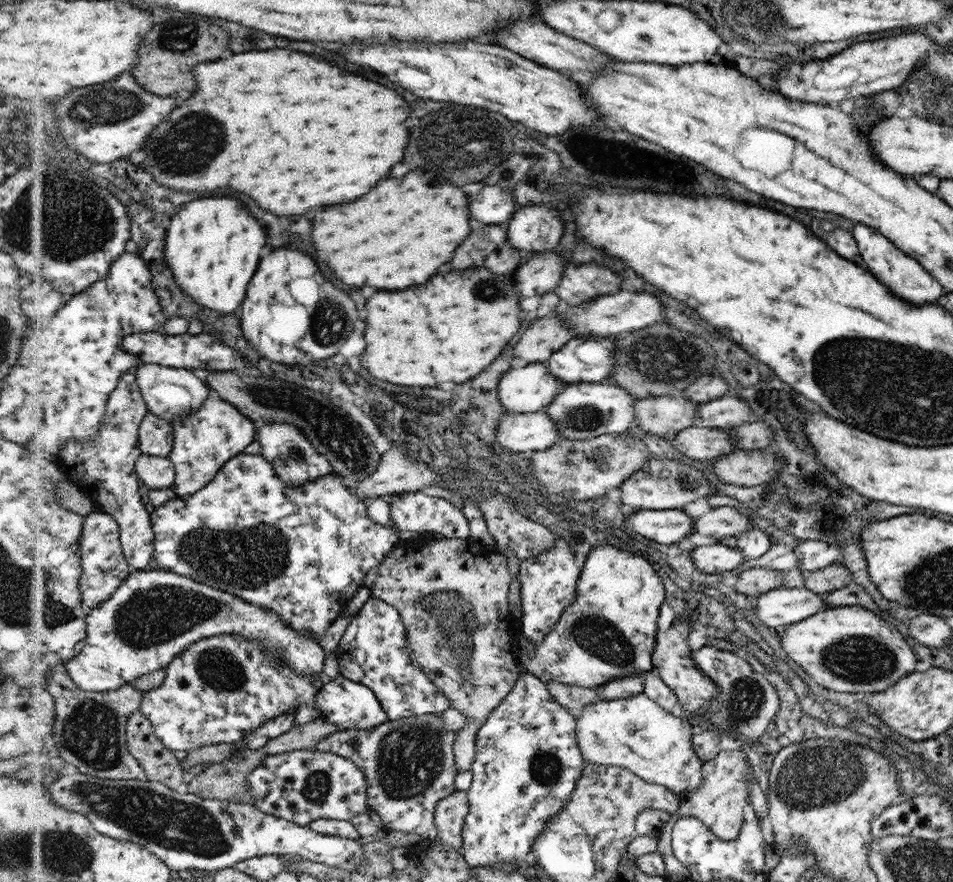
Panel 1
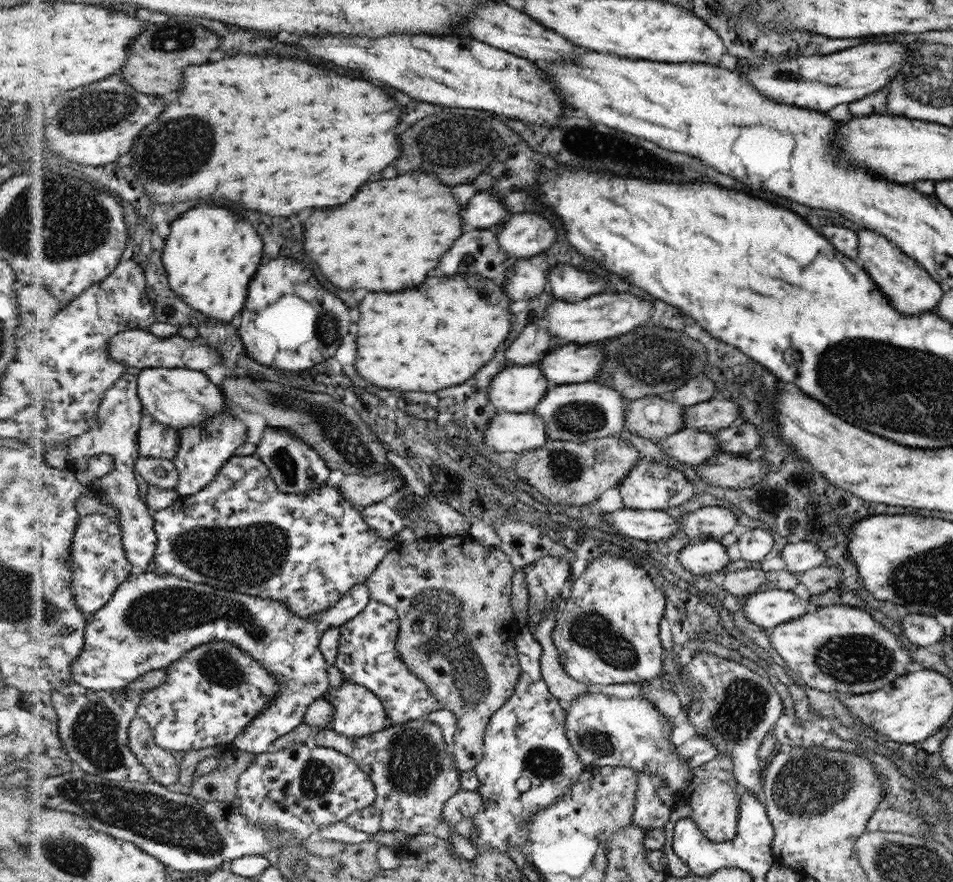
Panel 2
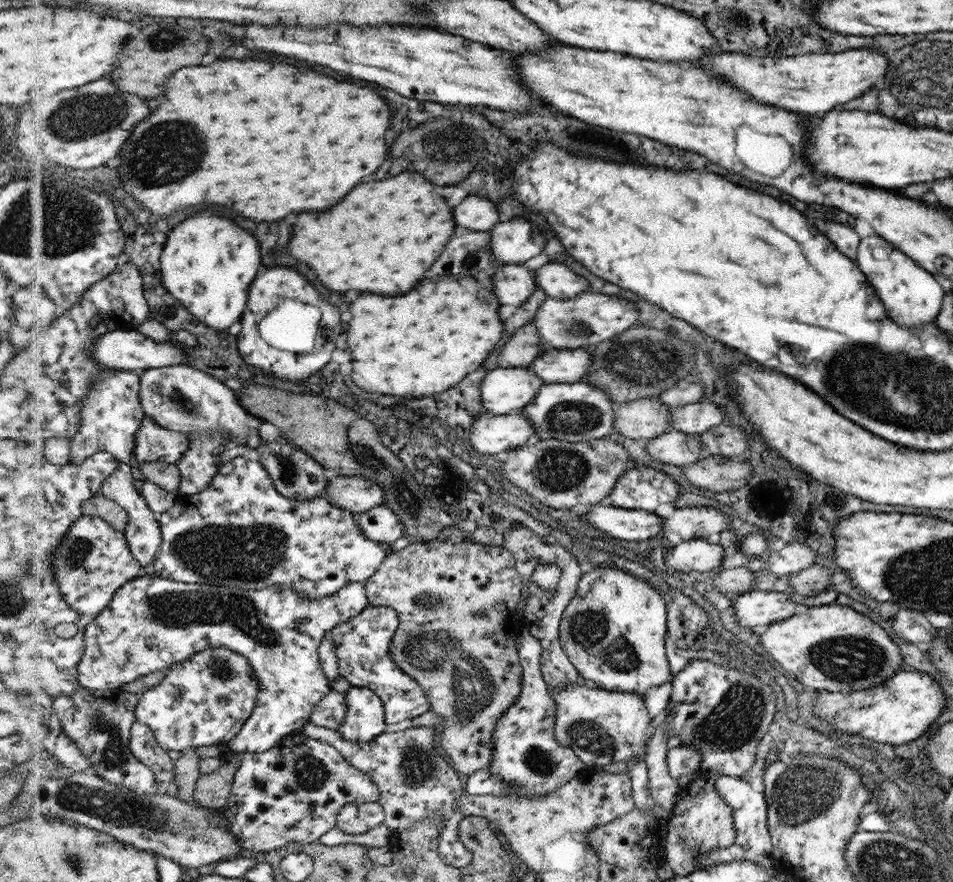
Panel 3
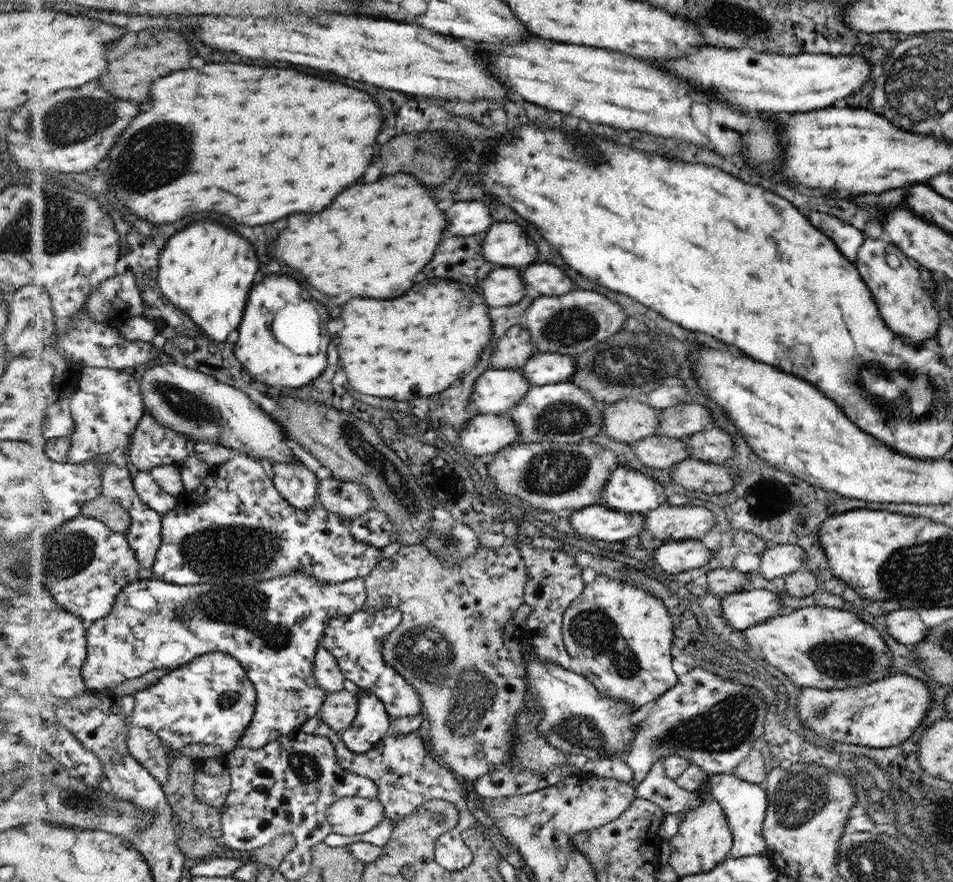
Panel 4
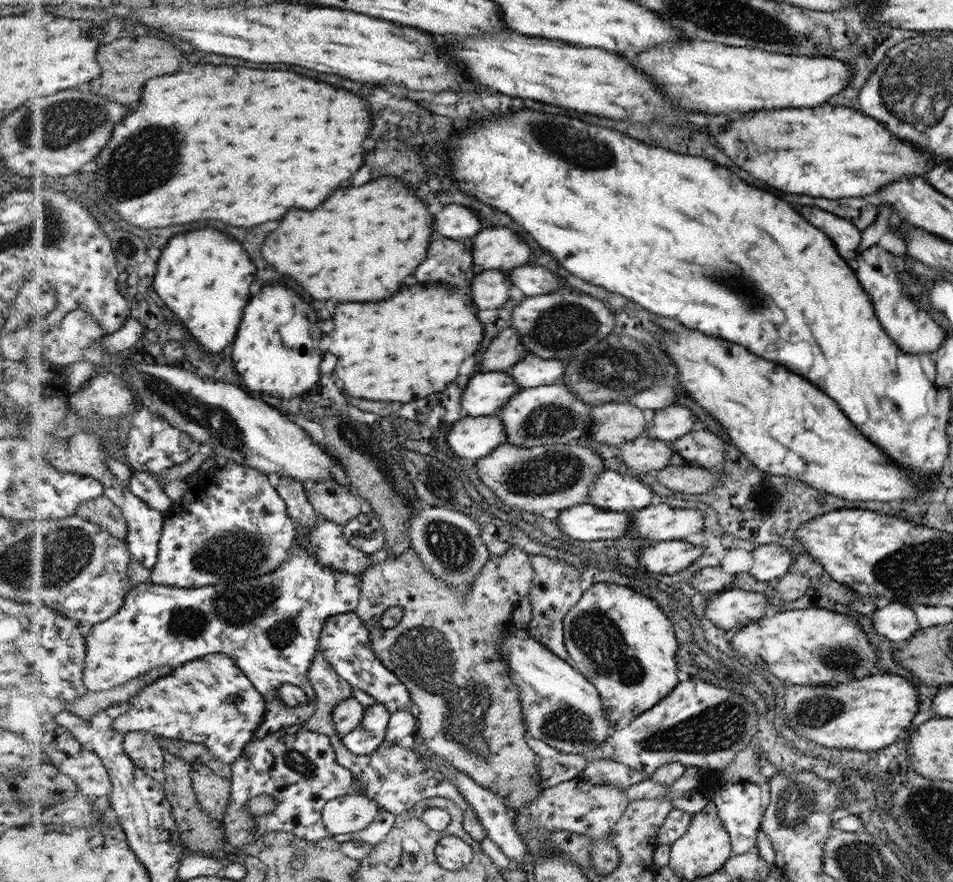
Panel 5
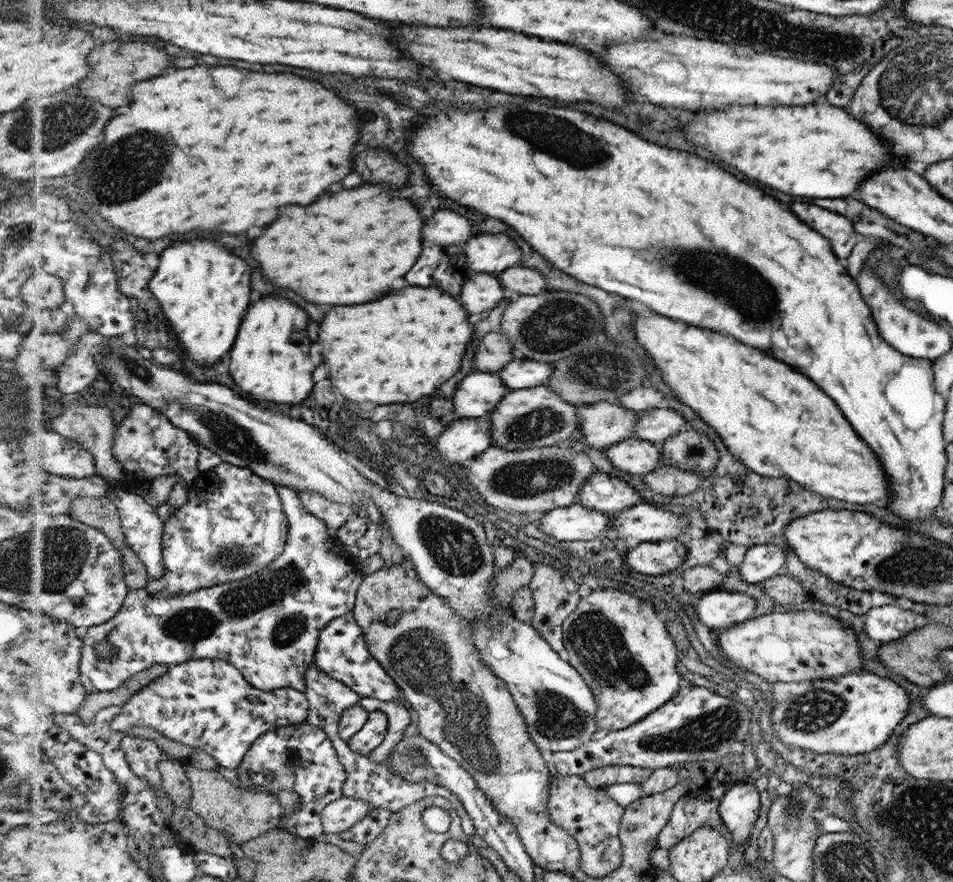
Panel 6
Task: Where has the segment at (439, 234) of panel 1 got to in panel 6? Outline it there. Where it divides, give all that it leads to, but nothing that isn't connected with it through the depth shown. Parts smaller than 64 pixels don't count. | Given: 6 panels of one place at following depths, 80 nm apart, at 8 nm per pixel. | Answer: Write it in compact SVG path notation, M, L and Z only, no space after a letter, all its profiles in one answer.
M362 184L362 186L352 188L352 190L326 194L324 198L320 198L320 202L316 202L316 206L284 206L284 210L280 210L280 218L272 224L272 228L254 246L254 258L266 260L260 264L264 266L266 276L270 280L280 284L280 288L296 290L308 302L314 302L314 304L360 304L360 302L378 300L390 292L394 278L402 278L416 264L420 252L422 252L422 218L420 218L420 212L408 200L392 196L392 190L386 188L384 184Z

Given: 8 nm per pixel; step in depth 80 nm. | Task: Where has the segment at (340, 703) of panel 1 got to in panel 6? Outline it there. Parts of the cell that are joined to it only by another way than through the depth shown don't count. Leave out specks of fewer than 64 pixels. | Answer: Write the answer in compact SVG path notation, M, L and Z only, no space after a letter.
M374 710L369 712L364 726L346 742L350 744L351 750L359 755L369 755L384 742L388 727L386 713L383 710Z

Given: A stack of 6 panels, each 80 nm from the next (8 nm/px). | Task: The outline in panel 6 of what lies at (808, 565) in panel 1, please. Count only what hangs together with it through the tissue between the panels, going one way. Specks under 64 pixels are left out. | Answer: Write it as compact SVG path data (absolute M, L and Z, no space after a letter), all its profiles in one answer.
M776 545L747 547L743 563L738 568L740 576L749 584L755 585L773 576L787 574L786 553Z

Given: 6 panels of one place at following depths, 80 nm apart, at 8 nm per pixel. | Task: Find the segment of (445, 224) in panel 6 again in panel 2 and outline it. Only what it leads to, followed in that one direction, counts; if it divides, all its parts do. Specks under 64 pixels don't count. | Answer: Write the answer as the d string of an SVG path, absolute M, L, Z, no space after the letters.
M480 192L464 204L464 222L478 229L497 228L507 221L509 210L492 192Z

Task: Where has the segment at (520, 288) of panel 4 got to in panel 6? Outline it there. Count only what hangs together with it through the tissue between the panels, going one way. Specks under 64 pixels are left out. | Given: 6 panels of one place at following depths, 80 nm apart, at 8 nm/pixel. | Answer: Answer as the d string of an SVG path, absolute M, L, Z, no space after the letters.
M469 273L463 282L460 298L468 302L468 314L492 310L504 298L503 284L491 273Z

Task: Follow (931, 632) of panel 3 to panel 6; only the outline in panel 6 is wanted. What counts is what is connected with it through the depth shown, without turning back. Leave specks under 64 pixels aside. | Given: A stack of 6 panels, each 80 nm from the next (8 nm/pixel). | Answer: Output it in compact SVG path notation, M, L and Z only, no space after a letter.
M896 605L871 607L864 614L866 634L877 642L899 642L904 636L915 630L916 614Z

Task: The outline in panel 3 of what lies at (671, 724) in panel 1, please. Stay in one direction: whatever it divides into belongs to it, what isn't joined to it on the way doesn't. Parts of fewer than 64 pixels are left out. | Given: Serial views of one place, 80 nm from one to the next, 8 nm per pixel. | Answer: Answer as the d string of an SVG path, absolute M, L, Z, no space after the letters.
M582 680L567 682L552 692L557 714L555 738L571 748L587 767L606 766L614 762L630 763L637 758L645 761L648 744L654 740L655 722L648 714L644 699L634 693L621 693L589 688Z

